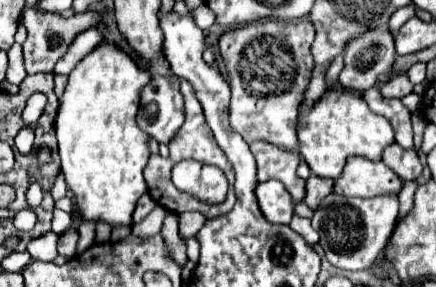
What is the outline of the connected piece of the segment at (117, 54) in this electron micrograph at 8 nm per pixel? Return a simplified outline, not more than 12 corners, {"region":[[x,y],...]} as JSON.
{"region":[[106,37],[70,73],[56,135],[84,221],[132,223],[150,73]]}

